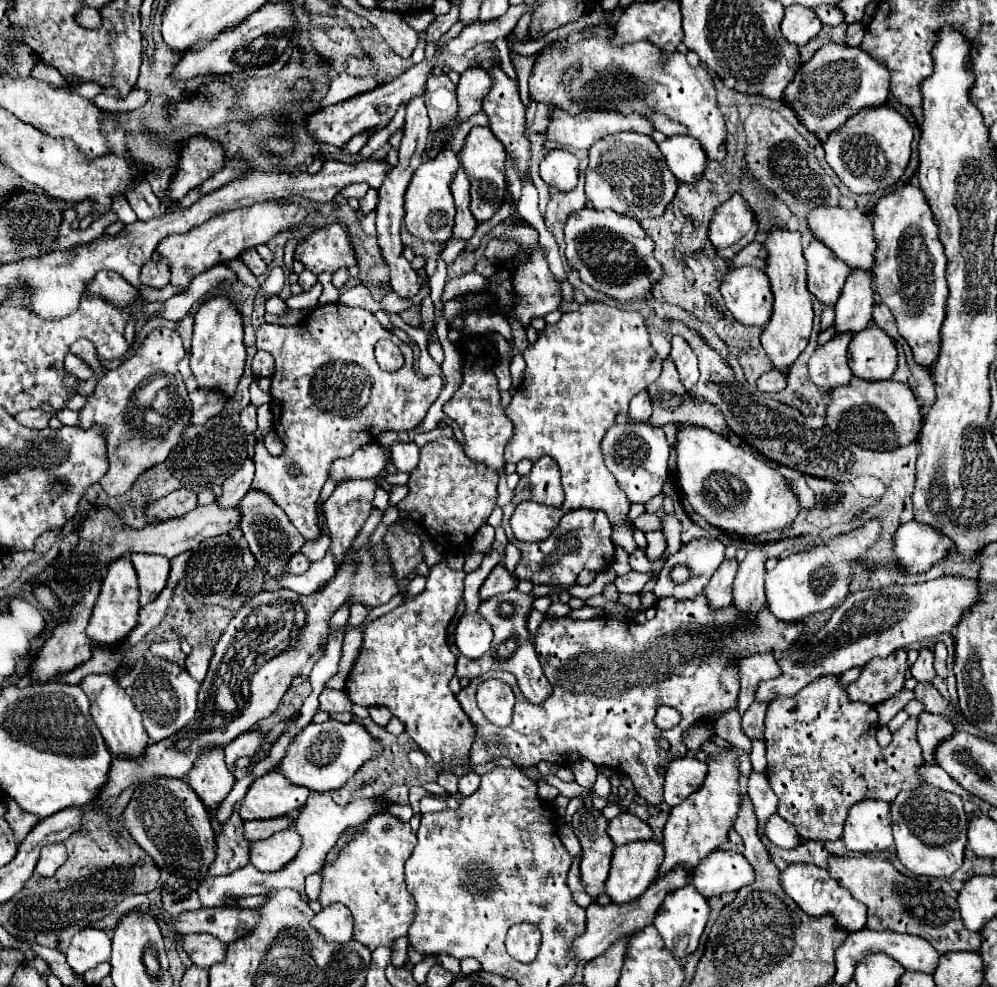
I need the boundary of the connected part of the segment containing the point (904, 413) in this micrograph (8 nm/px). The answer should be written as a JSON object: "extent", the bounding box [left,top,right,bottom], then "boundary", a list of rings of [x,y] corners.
{"extent":[827,378,923,452],"boundary":[[[851,378],[847,386],[831,390],[831,404],[827,406],[827,426],[843,436],[849,436],[849,442],[853,442],[859,448],[891,452],[919,438],[923,418],[921,406],[909,384],[895,380],[867,382]]]}

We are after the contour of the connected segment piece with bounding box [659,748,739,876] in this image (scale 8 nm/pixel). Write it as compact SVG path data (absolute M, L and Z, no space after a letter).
M731 748L725 754L713 756L713 760L709 762L709 774L701 790L685 798L669 814L669 820L663 830L665 860L659 870L659 876L673 870L677 864L685 864L689 870L693 870L699 864L699 860L703 860L709 852L727 842L727 832L731 830L731 822L735 820L735 814L739 810L737 776L737 758Z

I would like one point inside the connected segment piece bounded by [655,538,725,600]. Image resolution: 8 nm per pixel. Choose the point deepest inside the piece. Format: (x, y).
(702, 556)

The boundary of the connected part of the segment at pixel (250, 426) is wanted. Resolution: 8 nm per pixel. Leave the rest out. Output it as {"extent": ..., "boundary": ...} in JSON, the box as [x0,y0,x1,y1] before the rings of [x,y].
{"extent":[240,404,257,434],"boundary":[[[253,404],[243,408],[243,412],[240,414],[240,422],[247,434],[255,432],[257,429],[257,408]]]}

